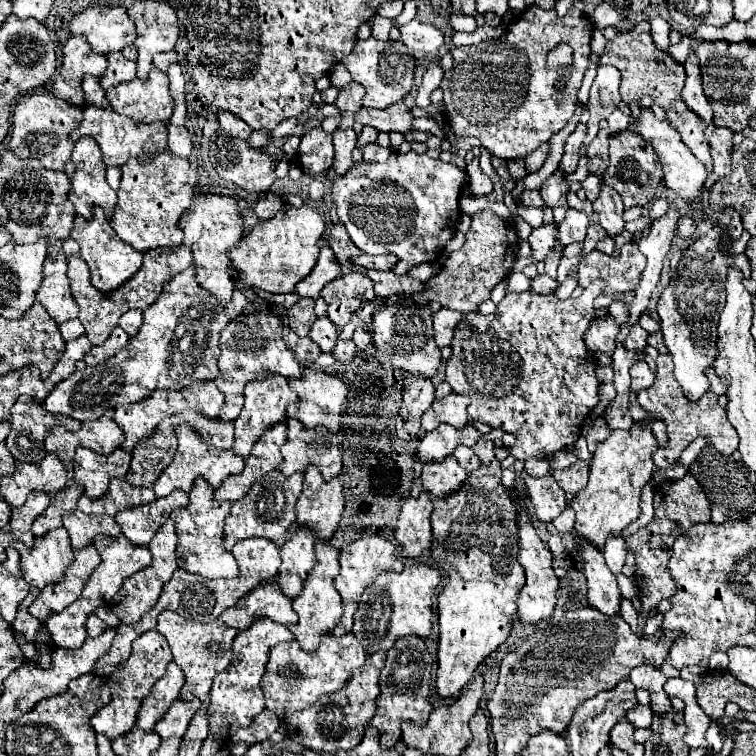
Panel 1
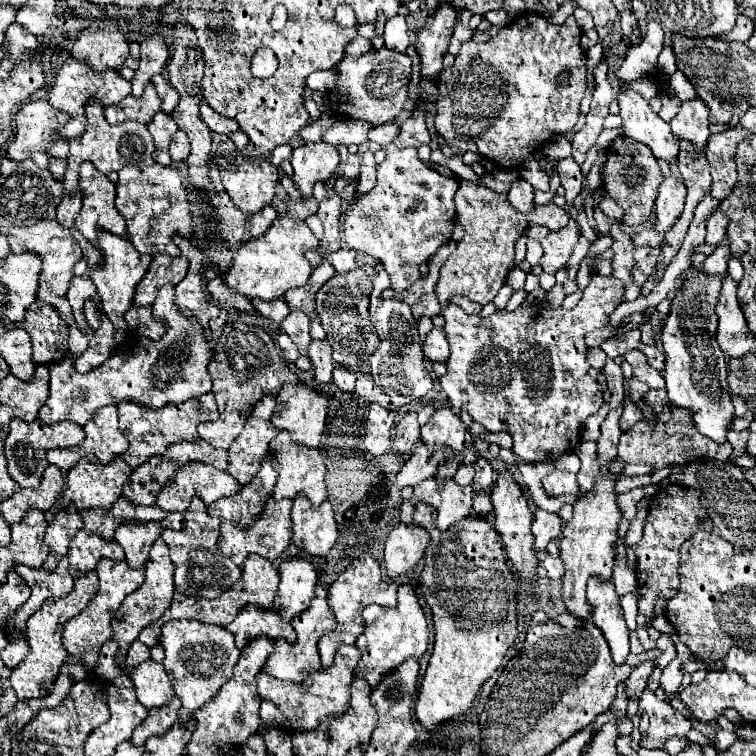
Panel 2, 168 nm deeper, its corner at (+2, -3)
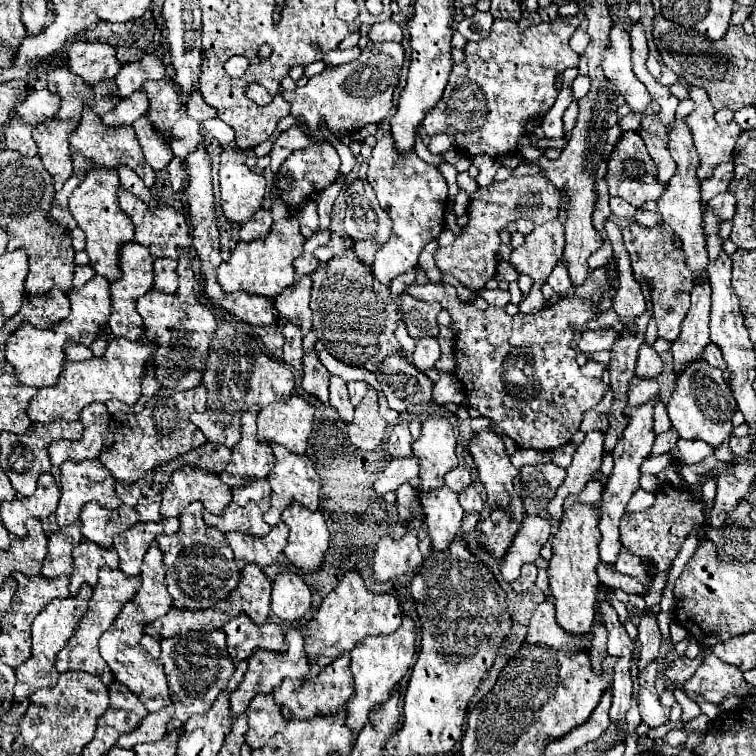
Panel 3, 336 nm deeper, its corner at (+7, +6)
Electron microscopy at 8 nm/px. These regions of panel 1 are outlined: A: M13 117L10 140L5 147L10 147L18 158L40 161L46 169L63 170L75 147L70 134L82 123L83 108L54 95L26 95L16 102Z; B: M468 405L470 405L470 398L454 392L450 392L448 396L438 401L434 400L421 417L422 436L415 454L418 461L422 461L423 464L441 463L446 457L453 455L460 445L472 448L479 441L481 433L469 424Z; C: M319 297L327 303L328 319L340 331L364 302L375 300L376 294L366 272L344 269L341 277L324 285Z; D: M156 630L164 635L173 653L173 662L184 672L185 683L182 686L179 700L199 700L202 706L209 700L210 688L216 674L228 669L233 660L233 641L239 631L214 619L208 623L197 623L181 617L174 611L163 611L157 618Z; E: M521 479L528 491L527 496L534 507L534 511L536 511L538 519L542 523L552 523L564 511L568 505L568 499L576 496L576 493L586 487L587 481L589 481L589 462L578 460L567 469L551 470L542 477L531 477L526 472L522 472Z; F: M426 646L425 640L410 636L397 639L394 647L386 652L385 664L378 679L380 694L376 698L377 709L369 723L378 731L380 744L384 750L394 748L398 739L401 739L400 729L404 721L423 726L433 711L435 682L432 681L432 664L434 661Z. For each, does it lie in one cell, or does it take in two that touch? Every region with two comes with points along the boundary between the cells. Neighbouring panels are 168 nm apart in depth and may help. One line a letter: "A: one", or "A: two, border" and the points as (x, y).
A: one
B: two, border (468, 425), (456, 428), (451, 424), (441, 423), (436, 428), (422, 433)
C: one
D: one
E: two, border (551, 472), (550, 474), (568, 498)
F: one

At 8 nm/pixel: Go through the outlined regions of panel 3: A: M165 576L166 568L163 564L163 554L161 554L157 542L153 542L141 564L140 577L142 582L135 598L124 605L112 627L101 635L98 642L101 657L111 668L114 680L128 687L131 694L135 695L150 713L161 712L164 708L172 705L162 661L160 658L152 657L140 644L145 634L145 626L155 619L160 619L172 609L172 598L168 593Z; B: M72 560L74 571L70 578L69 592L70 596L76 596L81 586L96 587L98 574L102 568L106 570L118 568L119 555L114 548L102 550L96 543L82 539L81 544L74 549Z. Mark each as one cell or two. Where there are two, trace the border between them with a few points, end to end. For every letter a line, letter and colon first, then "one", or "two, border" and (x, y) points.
A: one
B: one

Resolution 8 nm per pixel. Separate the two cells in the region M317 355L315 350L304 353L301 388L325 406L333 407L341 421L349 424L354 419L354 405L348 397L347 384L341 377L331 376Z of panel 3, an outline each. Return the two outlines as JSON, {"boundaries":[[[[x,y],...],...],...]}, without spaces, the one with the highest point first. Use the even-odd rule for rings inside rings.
{"boundaries":[[[[315,350],[304,353],[301,388],[307,395],[317,397],[325,406],[330,406],[328,387],[331,375],[317,355]]],[[[336,375],[331,376],[328,387],[330,406],[336,410],[341,421],[351,423],[354,419],[354,405],[348,397],[346,382]]]]}

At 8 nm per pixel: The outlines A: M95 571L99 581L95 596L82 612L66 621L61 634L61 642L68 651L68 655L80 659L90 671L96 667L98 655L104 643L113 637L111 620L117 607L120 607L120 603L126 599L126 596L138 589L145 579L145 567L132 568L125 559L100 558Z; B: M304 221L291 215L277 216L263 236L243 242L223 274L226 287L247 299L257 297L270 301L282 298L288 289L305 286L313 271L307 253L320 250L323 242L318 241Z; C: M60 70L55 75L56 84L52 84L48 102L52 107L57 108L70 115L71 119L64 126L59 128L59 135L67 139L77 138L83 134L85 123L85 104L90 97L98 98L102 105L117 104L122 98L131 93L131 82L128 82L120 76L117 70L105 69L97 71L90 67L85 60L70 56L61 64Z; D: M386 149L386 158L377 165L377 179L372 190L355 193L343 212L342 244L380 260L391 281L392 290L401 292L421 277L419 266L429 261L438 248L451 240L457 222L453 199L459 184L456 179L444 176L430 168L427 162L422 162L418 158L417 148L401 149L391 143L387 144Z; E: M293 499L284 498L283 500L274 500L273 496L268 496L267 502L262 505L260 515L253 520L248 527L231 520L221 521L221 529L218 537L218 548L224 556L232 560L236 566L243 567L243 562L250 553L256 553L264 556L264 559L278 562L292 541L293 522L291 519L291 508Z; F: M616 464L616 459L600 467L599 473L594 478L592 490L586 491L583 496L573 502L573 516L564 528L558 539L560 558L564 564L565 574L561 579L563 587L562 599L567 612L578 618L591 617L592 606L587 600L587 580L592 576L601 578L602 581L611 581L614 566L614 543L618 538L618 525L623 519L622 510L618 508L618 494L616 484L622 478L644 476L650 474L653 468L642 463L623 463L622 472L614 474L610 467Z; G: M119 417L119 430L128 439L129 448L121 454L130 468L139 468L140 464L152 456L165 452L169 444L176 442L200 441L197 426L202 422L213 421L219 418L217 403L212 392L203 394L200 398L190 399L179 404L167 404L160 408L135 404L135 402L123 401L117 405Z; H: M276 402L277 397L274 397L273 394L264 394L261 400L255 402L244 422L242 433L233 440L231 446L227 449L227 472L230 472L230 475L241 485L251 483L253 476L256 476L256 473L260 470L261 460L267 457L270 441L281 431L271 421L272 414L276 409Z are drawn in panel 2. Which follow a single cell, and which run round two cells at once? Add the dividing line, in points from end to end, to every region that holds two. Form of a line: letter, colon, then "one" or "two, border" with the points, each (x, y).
A: one
B: one
C: one
D: one
E: one
F: one
G: one
H: one

